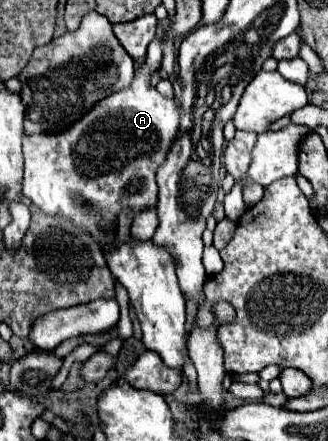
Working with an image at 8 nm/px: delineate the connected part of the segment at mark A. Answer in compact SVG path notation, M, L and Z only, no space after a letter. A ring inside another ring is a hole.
M155 39L149 45L147 57L155 61L153 71L139 67L135 71L133 83L117 93L111 93L95 103L95 107L77 119L73 125L59 133L31 133L23 137L23 157L25 157L25 175L23 175L23 195L29 197L35 205L39 205L45 213L57 213L75 221L75 225L83 225L97 241L101 233L97 233L97 223L115 225L123 207L131 207L135 213L147 205L155 205L157 201L157 183L155 173L157 167L165 161L167 149L175 139L179 129L179 111L175 103L157 93L151 85L151 75L161 67L161 49L163 41ZM71 193L79 193L85 197L89 207L81 207Z

